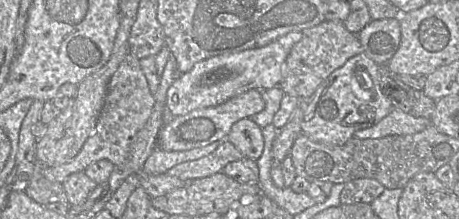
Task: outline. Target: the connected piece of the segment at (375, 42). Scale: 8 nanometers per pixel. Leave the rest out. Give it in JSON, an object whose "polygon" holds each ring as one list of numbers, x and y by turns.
{"polygon":[[400,19,371,20,358,33,358,38,362,52,378,65,386,65,401,42]]}

